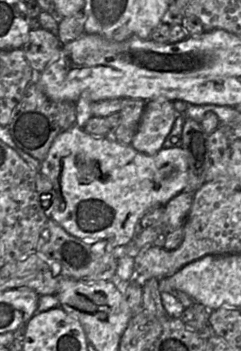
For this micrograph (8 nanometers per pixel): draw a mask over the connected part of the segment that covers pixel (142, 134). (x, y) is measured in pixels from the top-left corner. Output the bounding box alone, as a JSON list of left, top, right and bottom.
[131,99,178,155]

